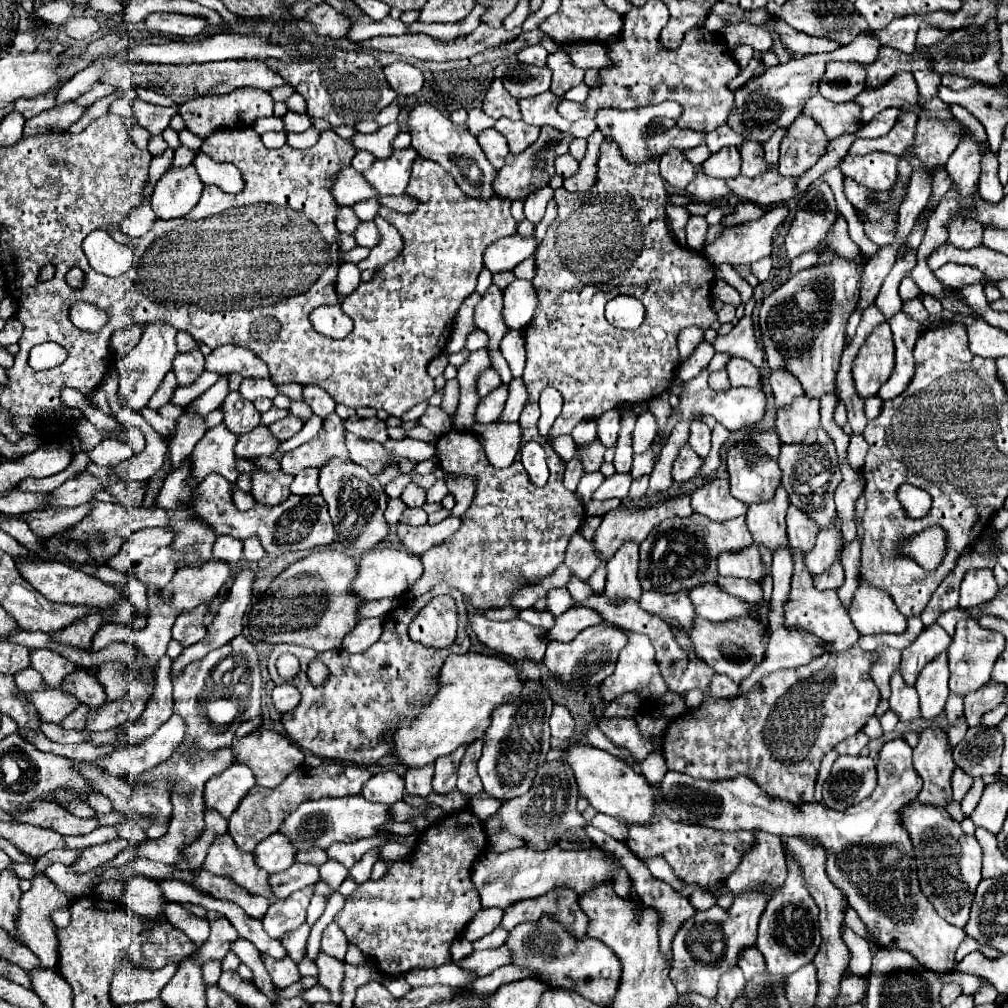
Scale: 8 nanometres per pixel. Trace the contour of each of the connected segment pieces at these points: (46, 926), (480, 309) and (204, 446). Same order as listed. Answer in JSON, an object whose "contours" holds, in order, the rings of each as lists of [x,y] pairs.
{"contours":[[[[37,873],[31,879],[31,889],[27,893],[23,893],[23,897],[21,897],[19,935],[47,969],[55,969],[55,965],[57,965],[57,943],[55,943],[55,929],[57,927],[51,921],[51,913],[61,907],[67,907],[69,903],[71,903],[71,899],[67,899],[67,895],[63,895],[63,891],[55,889],[55,885],[43,873]]],[[[489,285],[487,293],[483,295],[483,299],[475,307],[475,325],[481,331],[485,331],[489,337],[487,353],[491,359],[491,367],[501,375],[503,383],[509,383],[509,379],[511,379],[509,365],[503,359],[503,355],[499,353],[499,343],[501,343],[503,335],[509,331],[507,325],[503,323],[501,311],[503,311],[503,293],[495,285]]],[[[223,423],[209,429],[207,435],[195,445],[191,455],[193,461],[193,483],[203,481],[205,475],[217,471],[231,483],[237,481],[239,471],[235,469],[235,443],[237,435],[231,435]]]]}

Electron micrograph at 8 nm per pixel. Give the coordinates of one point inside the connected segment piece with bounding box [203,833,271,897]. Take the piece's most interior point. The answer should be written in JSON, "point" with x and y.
{"point":[224,858]}

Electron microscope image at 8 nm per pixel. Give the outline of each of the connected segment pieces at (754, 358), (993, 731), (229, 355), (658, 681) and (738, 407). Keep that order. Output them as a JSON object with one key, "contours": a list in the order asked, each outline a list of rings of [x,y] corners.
{"contours":[[[[741,317],[739,323],[731,329],[731,333],[717,337],[713,347],[715,351],[751,361],[760,374],[763,374],[764,352],[755,335],[752,317]]],[[[969,727],[965,739],[953,749],[953,761],[971,777],[997,775],[1001,763],[1003,735],[997,727]]],[[[221,345],[205,357],[205,369],[215,371],[219,375],[225,373],[241,373],[243,377],[251,379],[267,379],[269,369],[267,365],[249,349],[239,345]]],[[[623,631],[627,635],[627,645],[623,647],[623,651],[619,653],[619,659],[617,659],[617,665],[615,665],[615,671],[611,677],[607,677],[601,685],[599,685],[599,693],[601,693],[601,701],[603,705],[615,701],[617,697],[625,695],[625,693],[635,693],[641,703],[647,707],[647,703],[655,703],[666,694],[669,689],[665,683],[659,667],[657,667],[655,659],[655,649],[649,641],[647,635],[641,635],[641,633],[631,633],[631,631]]],[[[703,369],[695,379],[683,383],[683,395],[681,395],[681,405],[677,411],[673,411],[671,419],[669,419],[669,425],[666,426],[665,431],[662,433],[664,441],[661,444],[663,447],[666,443],[666,439],[671,433],[671,427],[681,421],[681,419],[689,419],[695,415],[695,413],[703,413],[703,415],[713,415],[725,429],[729,429],[731,433],[747,427],[747,425],[753,425],[753,423],[759,423],[765,415],[765,405],[767,405],[767,397],[763,393],[763,389],[738,387],[730,388],[725,393],[717,393],[713,389],[709,389],[707,385],[707,375],[709,371]]]]}

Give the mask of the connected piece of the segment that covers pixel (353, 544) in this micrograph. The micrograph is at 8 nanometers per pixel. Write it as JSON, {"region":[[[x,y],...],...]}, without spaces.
{"region":[[[331,459],[327,467],[321,467],[319,473],[319,489],[329,507],[329,515],[335,527],[337,541],[343,547],[351,549],[371,549],[377,543],[385,541],[389,535],[389,525],[383,517],[387,495],[377,479],[363,467],[355,465],[353,461]]]}

